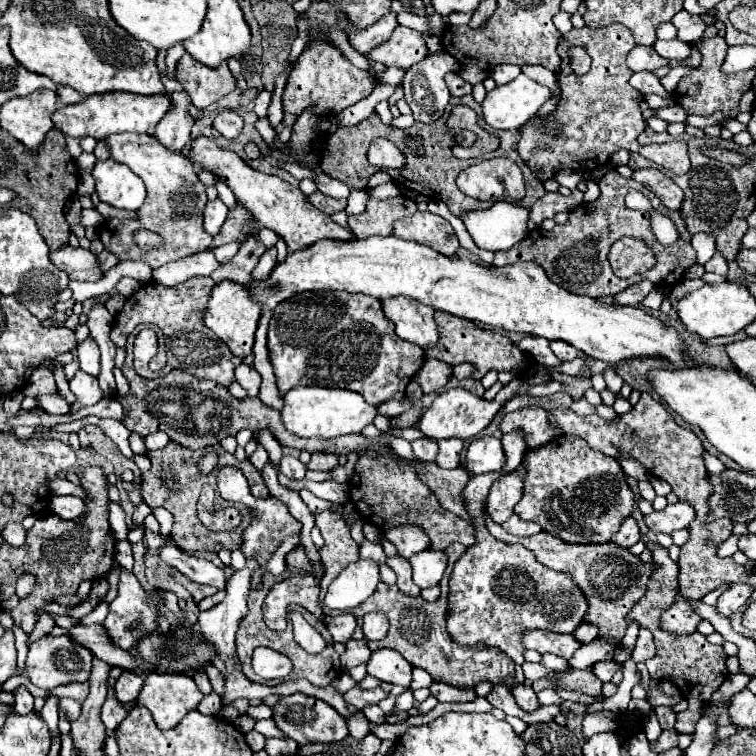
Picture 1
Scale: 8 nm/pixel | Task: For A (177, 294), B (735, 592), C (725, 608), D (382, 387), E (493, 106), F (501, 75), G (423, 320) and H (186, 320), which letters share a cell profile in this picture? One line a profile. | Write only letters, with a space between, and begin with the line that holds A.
A H
B C
D
E
F
G

